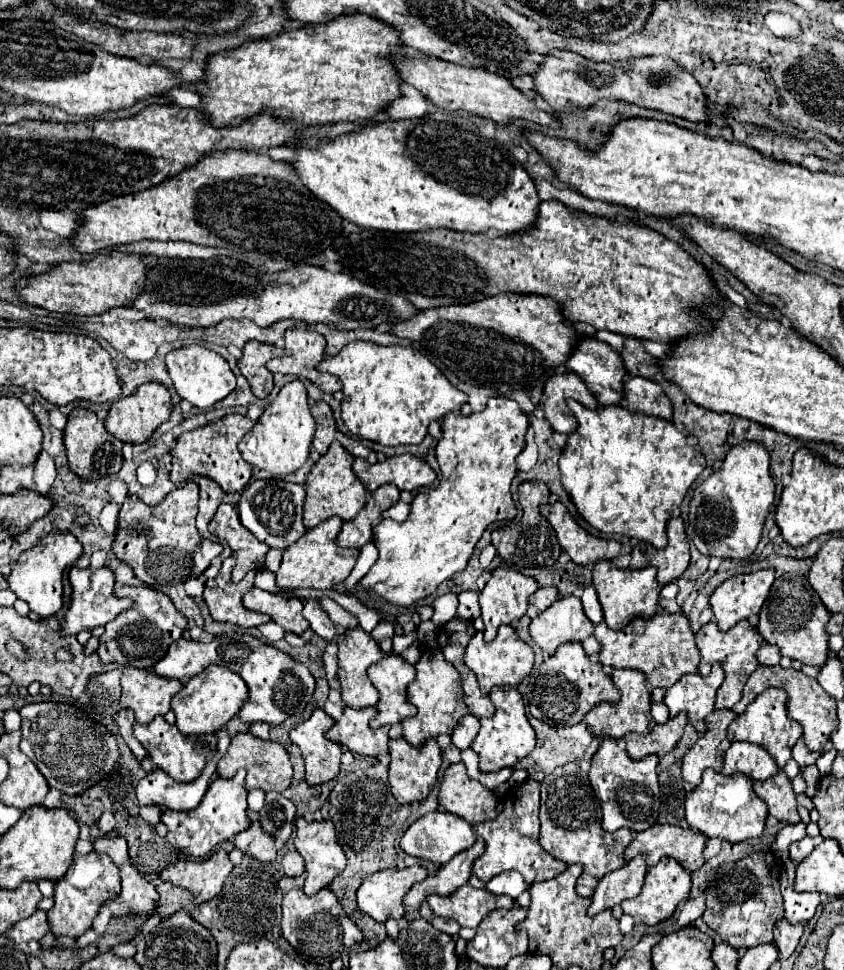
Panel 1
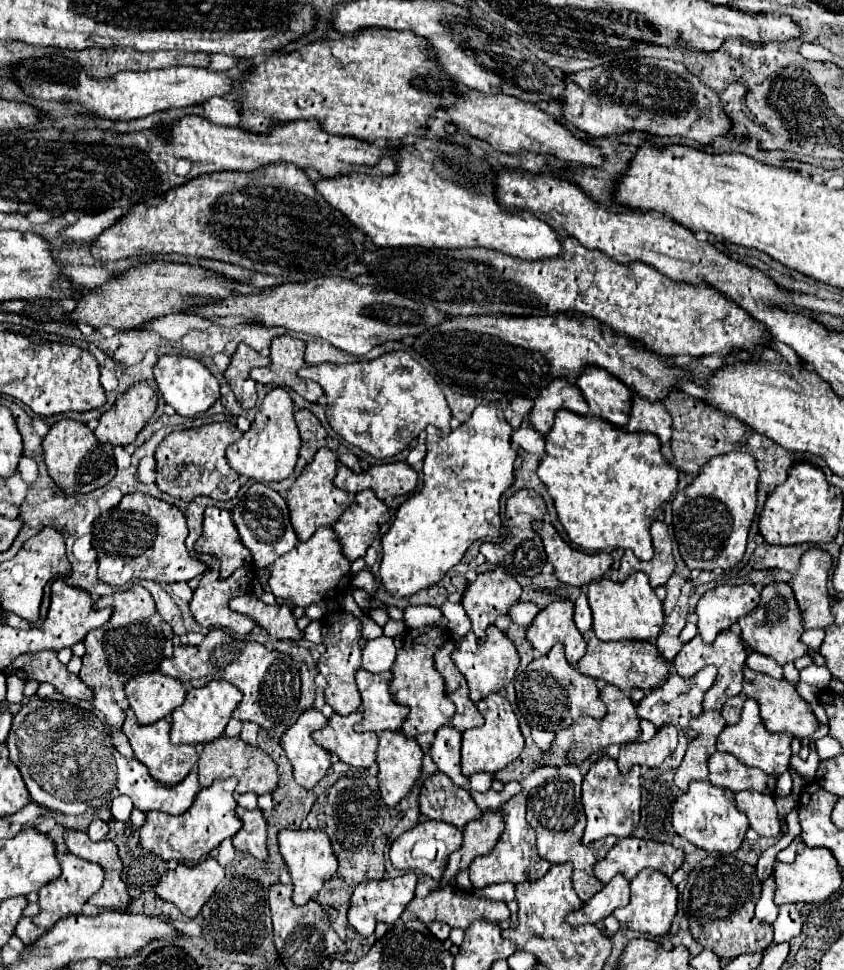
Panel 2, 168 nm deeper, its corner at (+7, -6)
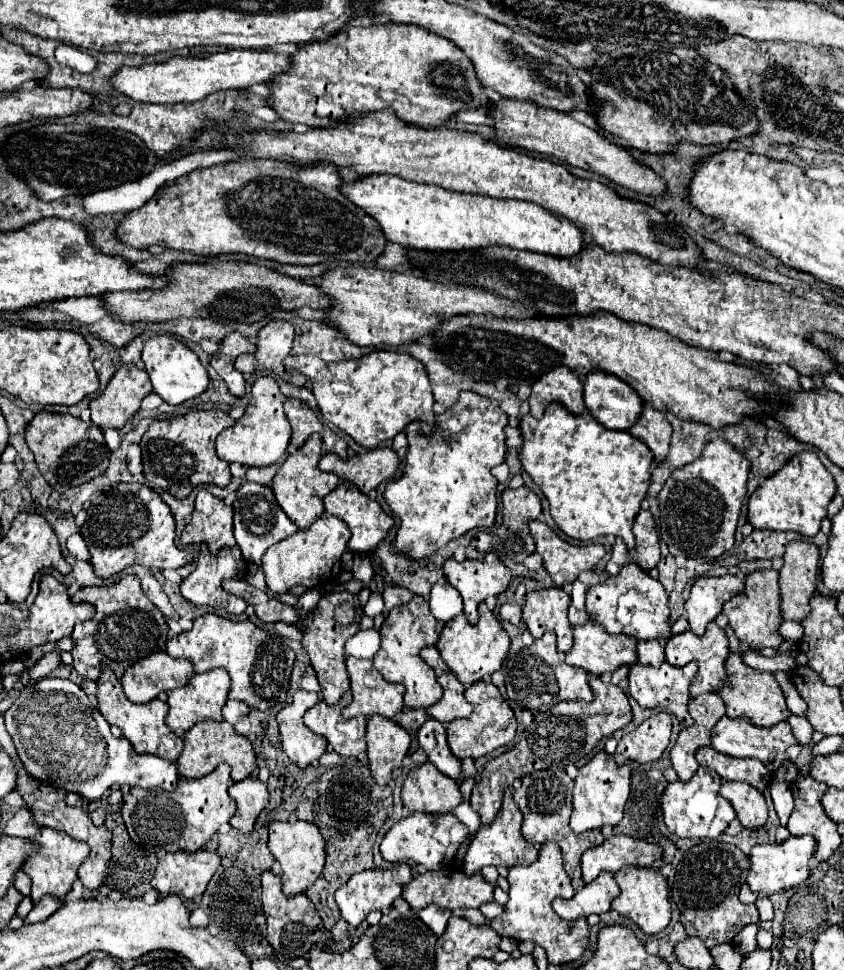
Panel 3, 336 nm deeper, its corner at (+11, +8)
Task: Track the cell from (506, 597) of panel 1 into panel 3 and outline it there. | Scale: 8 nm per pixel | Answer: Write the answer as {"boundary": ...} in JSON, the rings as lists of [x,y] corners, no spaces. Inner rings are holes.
{"boundary":[[[488,552],[480,560],[456,562],[454,558],[448,558],[444,562],[444,576],[460,592],[464,616],[470,624],[476,624],[478,620],[478,604],[488,596],[504,592],[510,584],[510,570],[494,552]]]}

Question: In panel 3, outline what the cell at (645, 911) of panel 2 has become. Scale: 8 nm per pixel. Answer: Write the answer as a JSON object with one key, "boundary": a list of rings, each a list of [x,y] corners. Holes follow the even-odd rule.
{"boundary":[[[620,868],[614,874],[614,880],[620,886],[620,896],[614,898],[612,908],[630,918],[644,934],[652,936],[662,932],[670,924],[670,900],[668,900],[668,884],[666,878],[654,868]]]}

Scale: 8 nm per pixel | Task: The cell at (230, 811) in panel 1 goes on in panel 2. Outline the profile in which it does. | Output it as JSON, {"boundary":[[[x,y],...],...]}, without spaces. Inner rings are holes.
{"boundary":[[[236,778],[216,780],[212,786],[202,788],[196,796],[196,802],[186,814],[172,818],[170,814],[148,812],[146,824],[140,828],[140,844],[162,856],[164,860],[178,860],[178,862],[200,862],[206,858],[210,850],[220,846],[222,840],[232,838],[240,828],[242,820],[236,816],[236,800],[234,800]]]}

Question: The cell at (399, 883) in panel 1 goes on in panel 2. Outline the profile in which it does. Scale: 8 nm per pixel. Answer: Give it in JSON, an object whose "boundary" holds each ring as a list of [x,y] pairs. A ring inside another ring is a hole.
{"boundary":[[[406,872],[398,878],[390,878],[390,880],[368,880],[360,886],[356,886],[352,898],[350,898],[350,908],[348,908],[348,922],[362,934],[362,936],[370,936],[374,932],[376,922],[384,922],[384,924],[394,924],[402,912],[406,910],[406,906],[410,904],[410,900],[414,898],[414,888],[416,888],[416,874],[414,872]]]}

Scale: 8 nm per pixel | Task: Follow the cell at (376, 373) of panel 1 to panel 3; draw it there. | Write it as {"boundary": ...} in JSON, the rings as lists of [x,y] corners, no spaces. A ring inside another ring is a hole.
{"boundary":[[[374,350],[360,360],[342,360],[336,364],[324,364],[318,356],[304,354],[286,356],[284,366],[302,372],[312,382],[312,394],[316,396],[324,420],[346,432],[364,448],[376,448],[392,440],[410,422],[420,422],[424,434],[430,434],[434,426],[434,396],[428,374],[424,364],[408,354]]]}

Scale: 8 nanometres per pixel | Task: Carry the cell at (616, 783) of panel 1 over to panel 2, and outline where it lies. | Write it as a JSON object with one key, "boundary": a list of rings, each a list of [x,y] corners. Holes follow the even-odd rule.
{"boundary":[[[600,756],[588,770],[582,782],[582,804],[586,810],[586,830],[582,842],[590,844],[604,836],[618,836],[626,838],[632,836],[638,822],[640,822],[640,766],[634,766],[628,774],[622,774],[616,766],[616,760],[610,756]]]}

